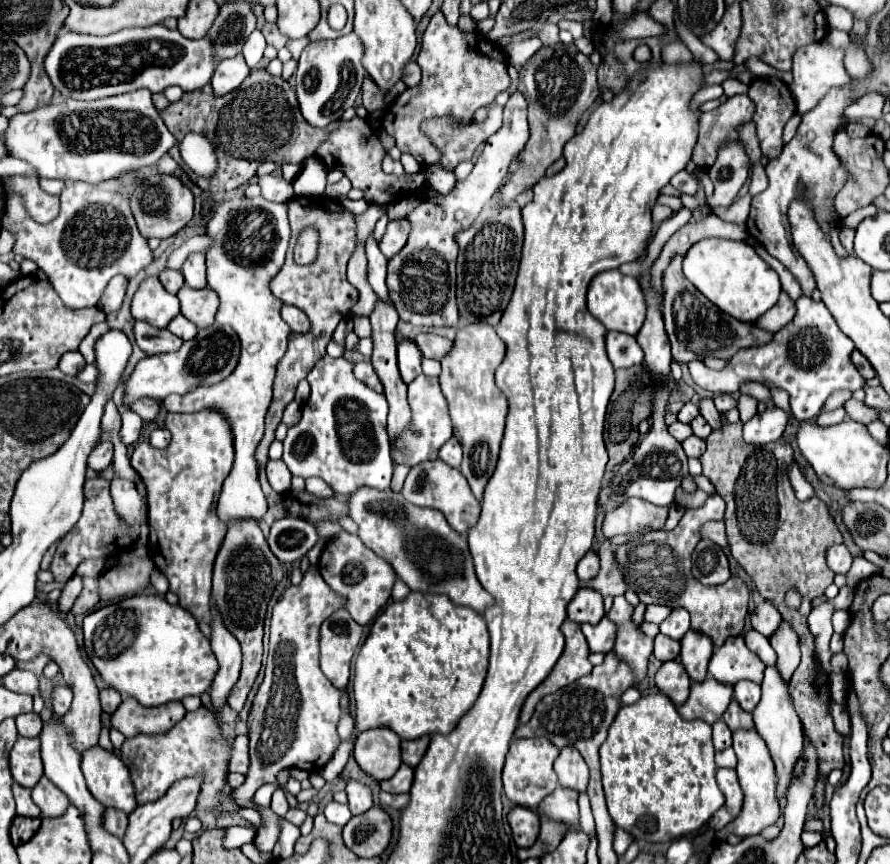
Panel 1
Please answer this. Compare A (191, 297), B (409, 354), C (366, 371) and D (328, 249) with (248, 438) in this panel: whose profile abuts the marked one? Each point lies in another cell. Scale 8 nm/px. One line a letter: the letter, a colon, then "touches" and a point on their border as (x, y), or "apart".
A: touches (219, 301)
B: apart
C: apart
D: touches (270, 401)

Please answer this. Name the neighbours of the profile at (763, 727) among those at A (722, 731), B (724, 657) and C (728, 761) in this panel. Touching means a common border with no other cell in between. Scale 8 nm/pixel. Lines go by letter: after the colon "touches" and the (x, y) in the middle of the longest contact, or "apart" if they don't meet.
A: apart
B: touches (763, 674)
C: apart

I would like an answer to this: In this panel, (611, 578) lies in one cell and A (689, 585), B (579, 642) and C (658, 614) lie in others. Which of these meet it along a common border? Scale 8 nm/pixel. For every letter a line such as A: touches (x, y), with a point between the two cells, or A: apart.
A: touches (620, 568)
B: apart
C: apart

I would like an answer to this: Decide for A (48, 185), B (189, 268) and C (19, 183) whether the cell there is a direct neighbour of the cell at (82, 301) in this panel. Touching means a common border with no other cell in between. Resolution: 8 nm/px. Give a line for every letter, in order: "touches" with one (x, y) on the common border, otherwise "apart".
A: touches (62, 188)
B: apart
C: touches (30, 215)

